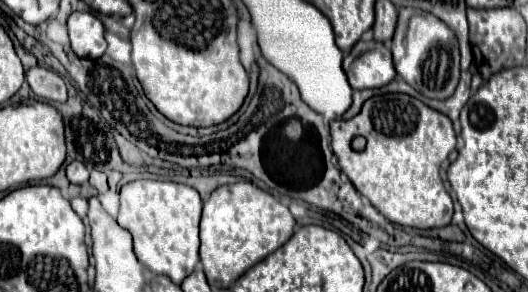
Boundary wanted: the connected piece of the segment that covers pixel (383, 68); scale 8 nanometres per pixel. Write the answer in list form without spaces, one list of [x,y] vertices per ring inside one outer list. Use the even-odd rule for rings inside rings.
[[[358,41],[344,59],[344,71],[352,89],[384,87],[396,77],[392,53],[378,41]]]

